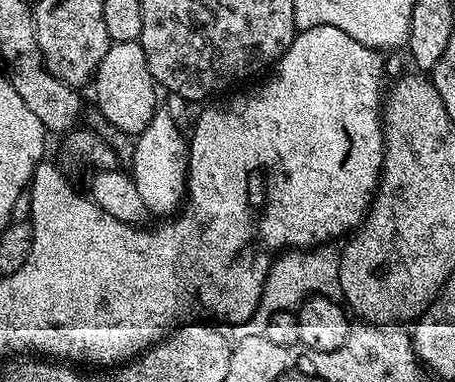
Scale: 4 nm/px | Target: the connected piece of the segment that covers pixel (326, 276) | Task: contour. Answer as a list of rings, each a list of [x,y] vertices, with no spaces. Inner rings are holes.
[[[318,247],[313,251],[286,251],[275,256],[273,265],[270,266],[264,291],[256,311],[244,323],[239,325],[226,325],[224,332],[227,337],[235,342],[243,341],[249,337],[261,337],[268,327],[268,319],[280,311],[291,312],[308,297],[321,295],[324,297],[341,298],[340,271],[338,270],[338,257],[330,247]]]

